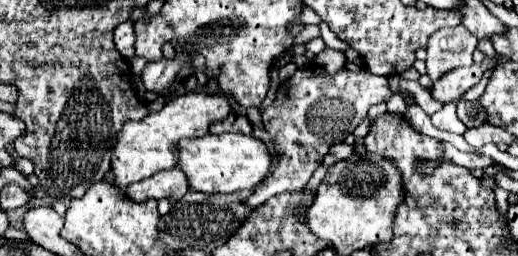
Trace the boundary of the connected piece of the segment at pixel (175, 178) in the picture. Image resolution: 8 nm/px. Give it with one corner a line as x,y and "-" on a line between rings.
179,167
159,171
159,173
151,175
151,179
143,179
141,183
133,183
131,187
125,189
129,199
133,199
137,203
141,203
149,197
179,201
187,191
189,191
189,181
187,181
187,175

